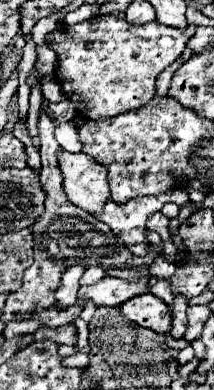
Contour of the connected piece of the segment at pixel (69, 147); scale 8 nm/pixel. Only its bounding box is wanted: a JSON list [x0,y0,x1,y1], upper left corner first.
[54,124,81,153]

